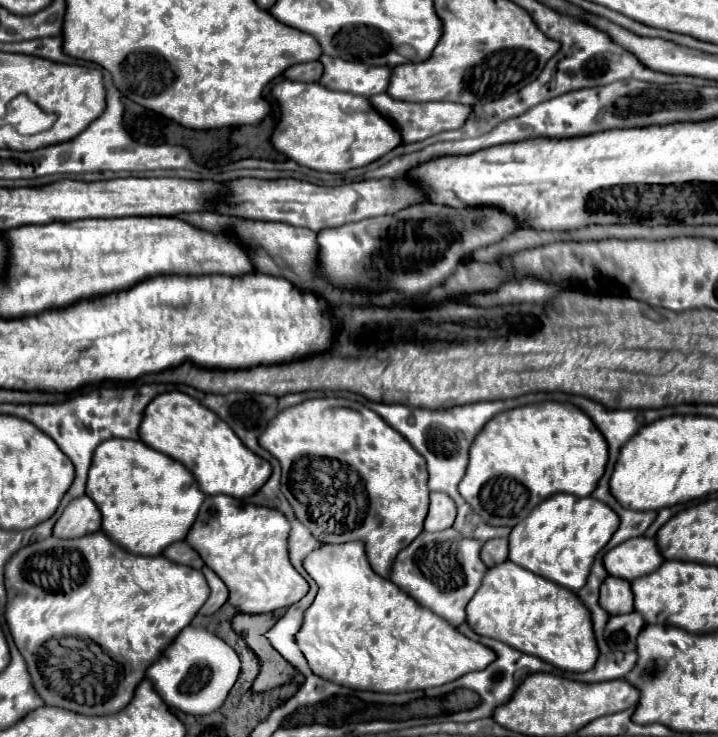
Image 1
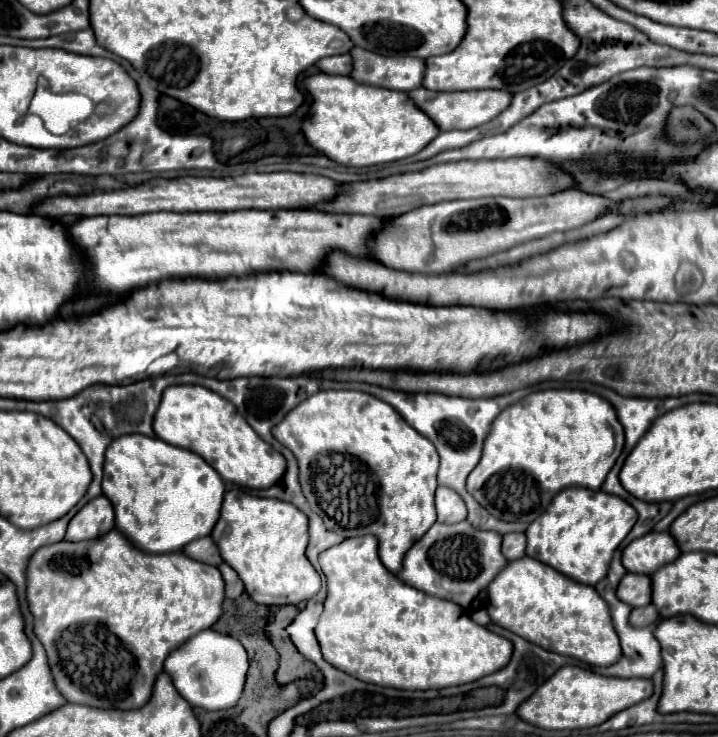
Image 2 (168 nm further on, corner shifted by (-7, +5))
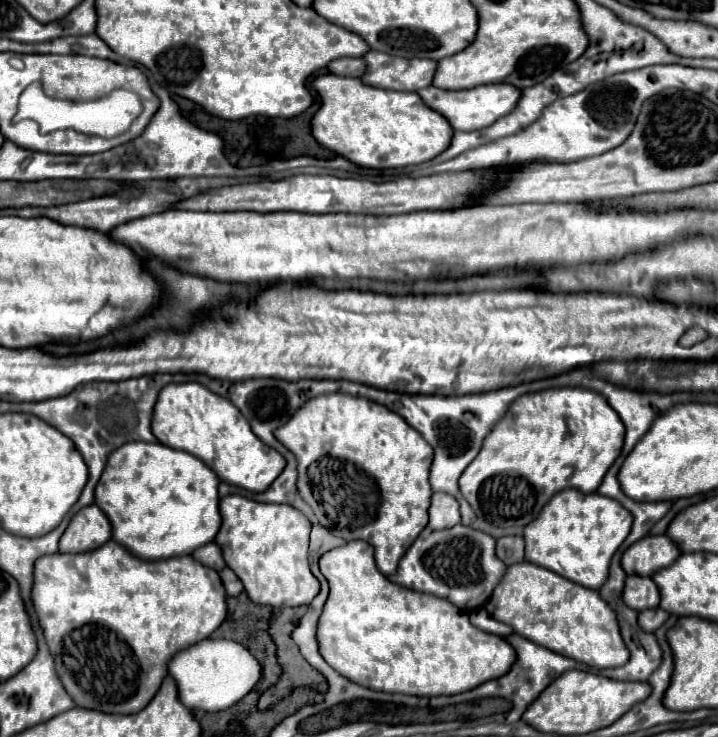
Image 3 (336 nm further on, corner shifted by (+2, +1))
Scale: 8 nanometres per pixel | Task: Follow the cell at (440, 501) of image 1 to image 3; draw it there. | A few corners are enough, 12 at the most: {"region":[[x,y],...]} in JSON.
{"region":[[433,493],[429,527],[461,523],[459,503],[447,493]]}

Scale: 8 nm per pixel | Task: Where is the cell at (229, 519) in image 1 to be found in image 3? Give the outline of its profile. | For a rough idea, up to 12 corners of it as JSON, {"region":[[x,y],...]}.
{"region":[[223,497],[215,535],[249,599],[309,605],[309,519]]}

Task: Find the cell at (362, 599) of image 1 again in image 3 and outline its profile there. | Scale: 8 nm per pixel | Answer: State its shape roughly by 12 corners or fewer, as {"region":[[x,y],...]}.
{"region":[[373,547],[319,559],[319,653],[373,691],[455,695],[503,675],[505,639],[391,583]]}

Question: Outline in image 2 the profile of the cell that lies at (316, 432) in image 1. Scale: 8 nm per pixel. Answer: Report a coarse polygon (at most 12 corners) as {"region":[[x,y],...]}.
{"region":[[320,391],[272,433],[342,537],[398,573],[436,523],[436,447],[392,405]]}

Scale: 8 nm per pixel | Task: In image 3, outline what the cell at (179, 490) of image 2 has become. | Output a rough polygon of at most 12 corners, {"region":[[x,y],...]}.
{"region":[[131,441],[95,487],[117,543],[191,555],[221,527],[219,477]]}

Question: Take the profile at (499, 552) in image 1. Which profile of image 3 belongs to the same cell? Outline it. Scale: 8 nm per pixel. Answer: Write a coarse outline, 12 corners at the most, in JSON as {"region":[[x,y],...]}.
{"region":[[523,537],[497,539],[505,565],[523,561]]}

